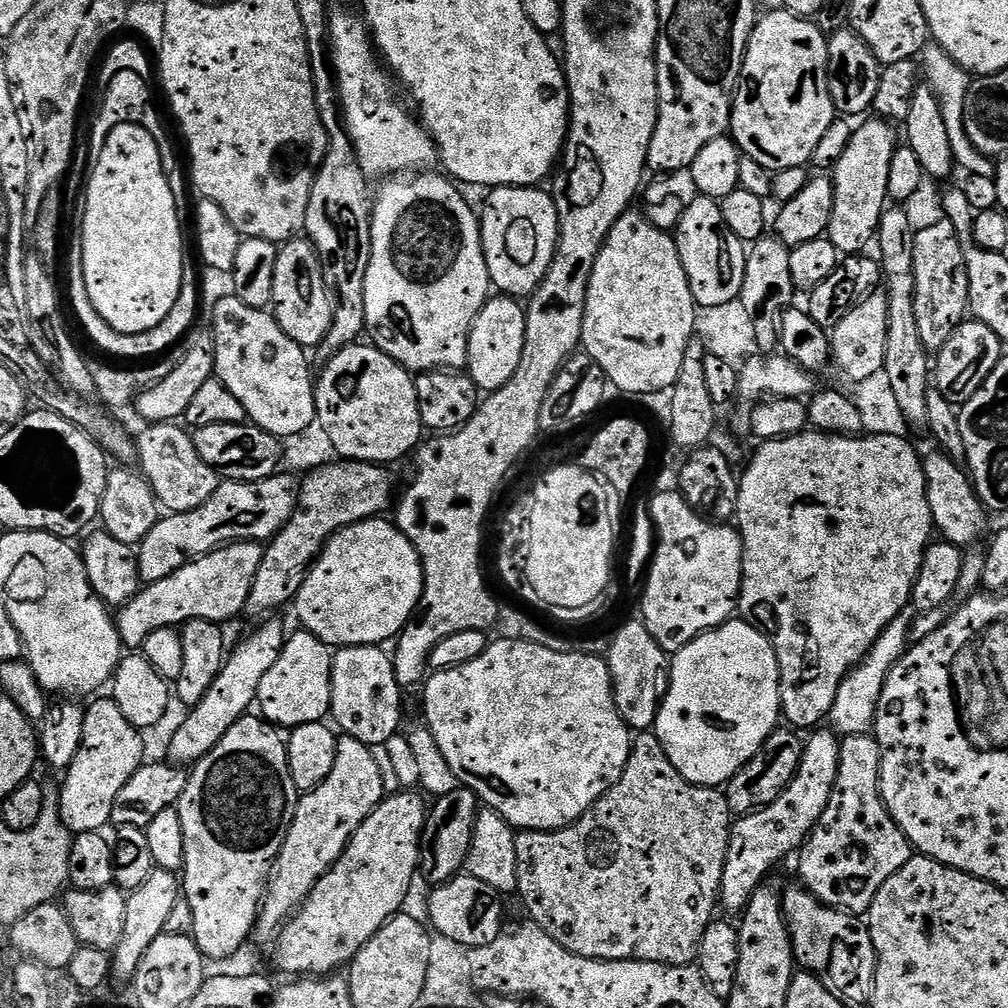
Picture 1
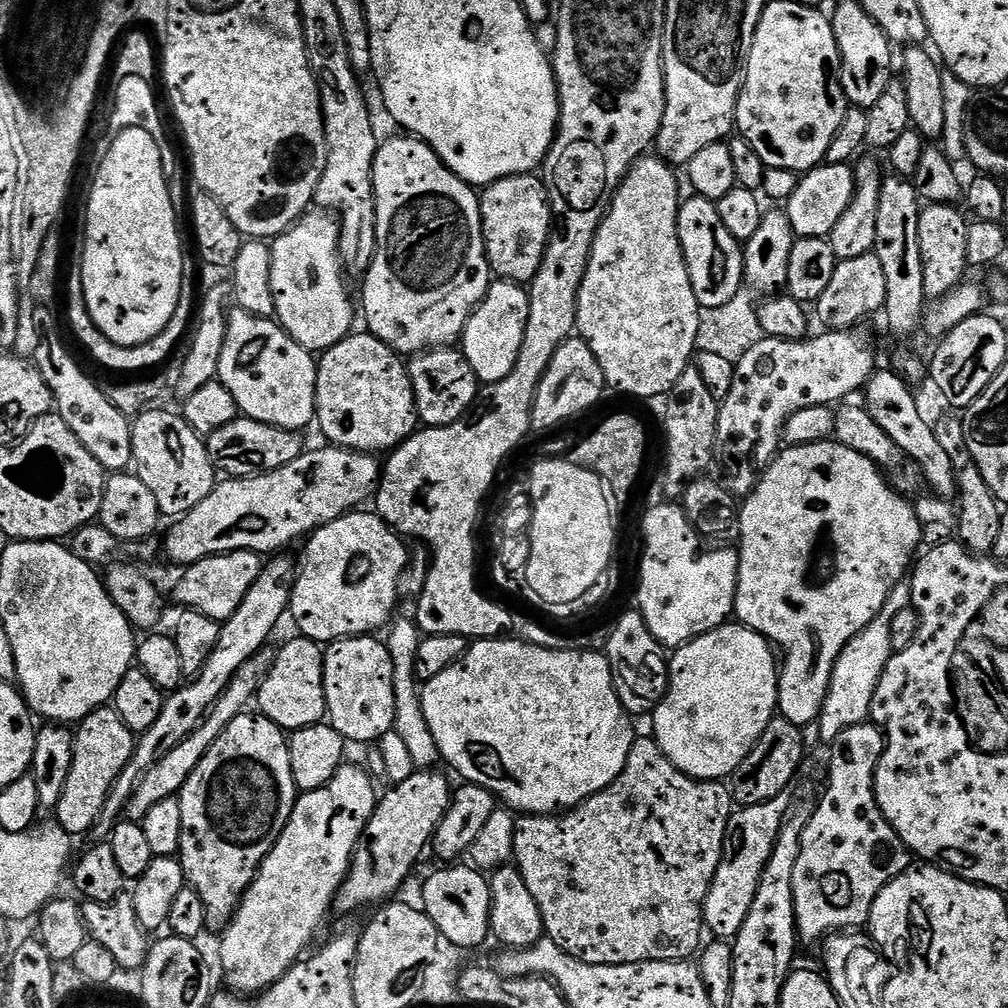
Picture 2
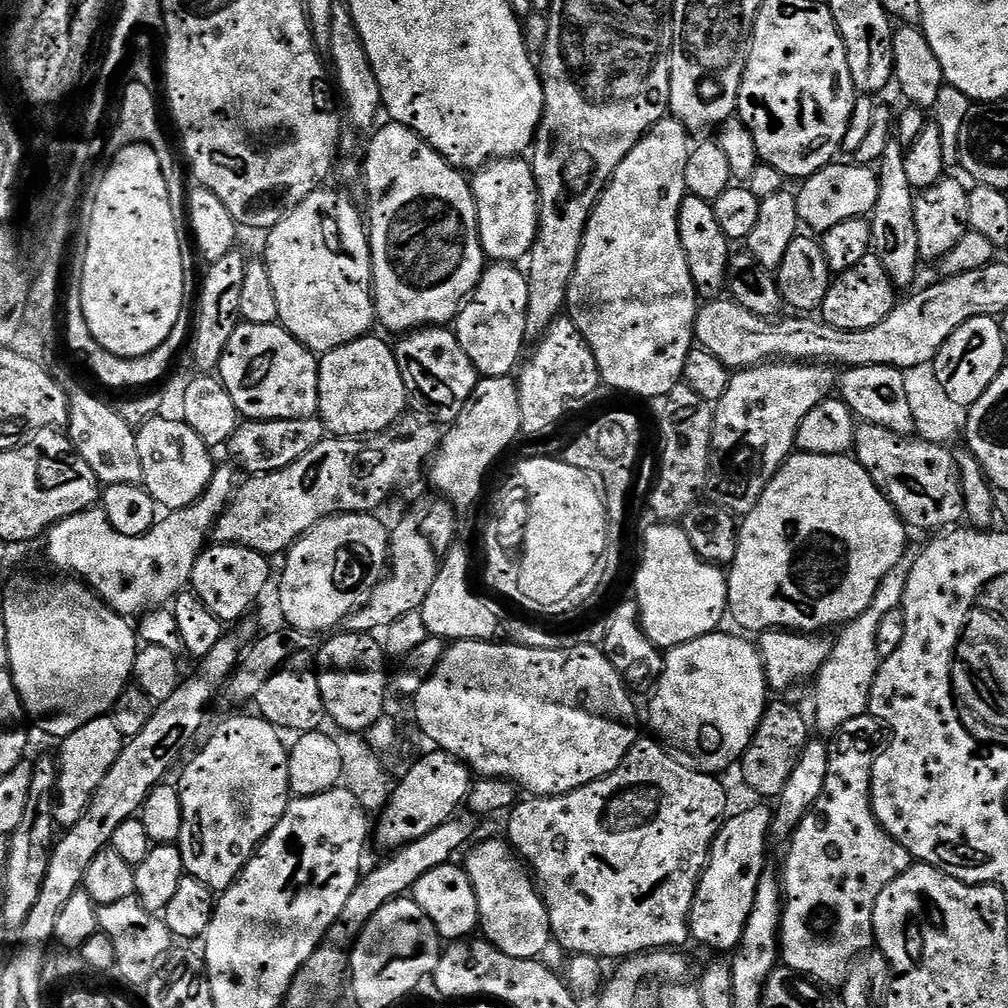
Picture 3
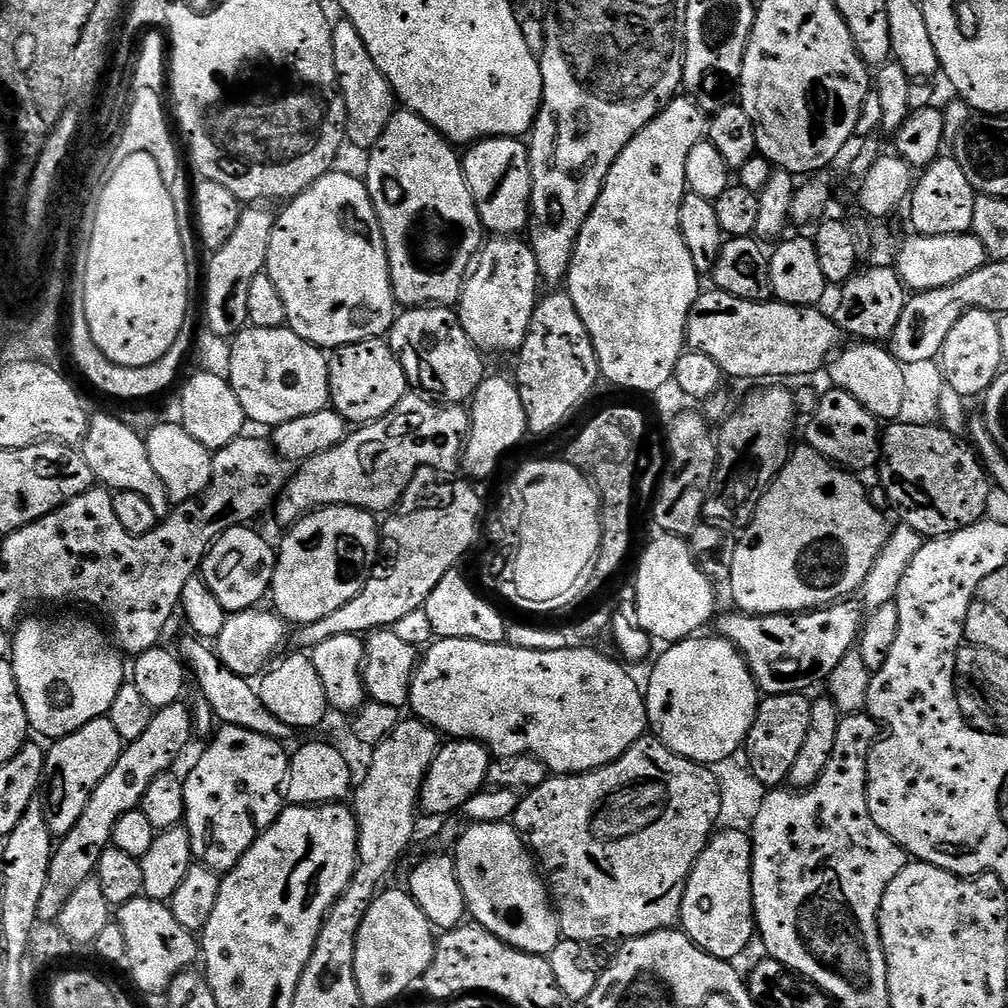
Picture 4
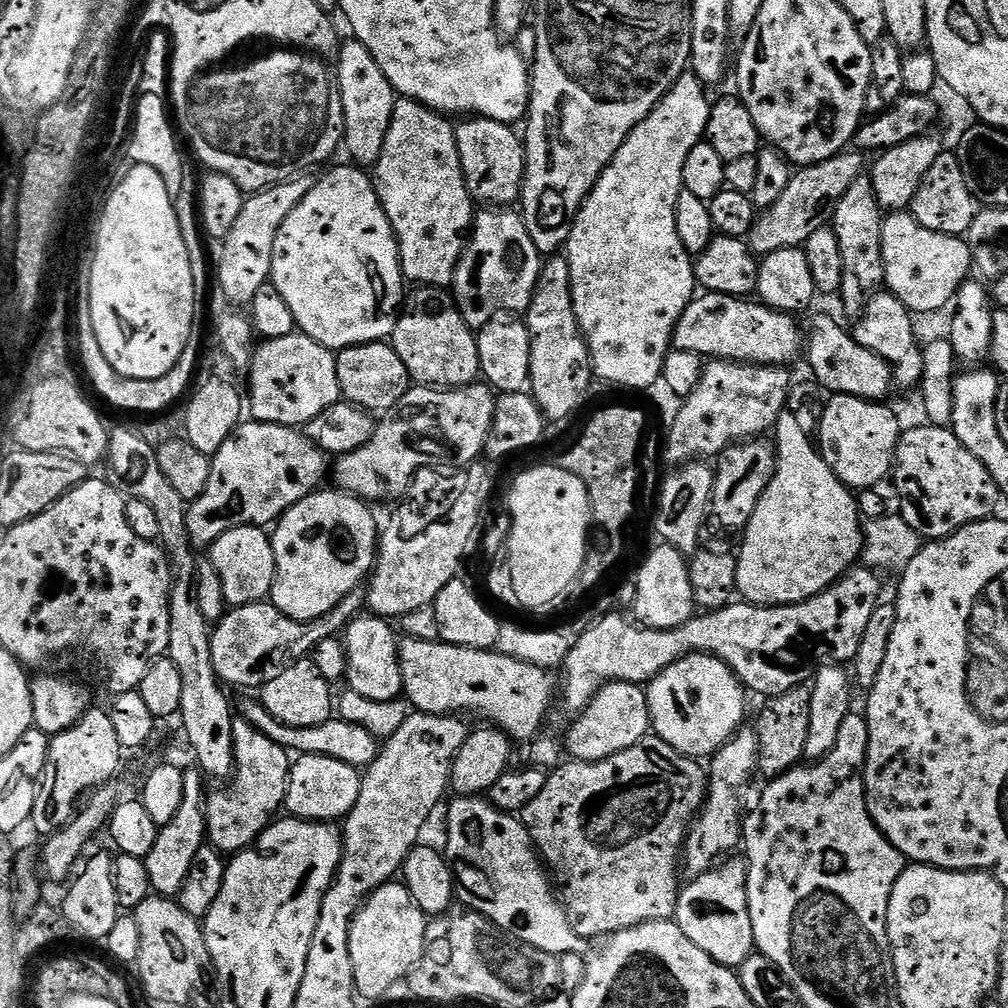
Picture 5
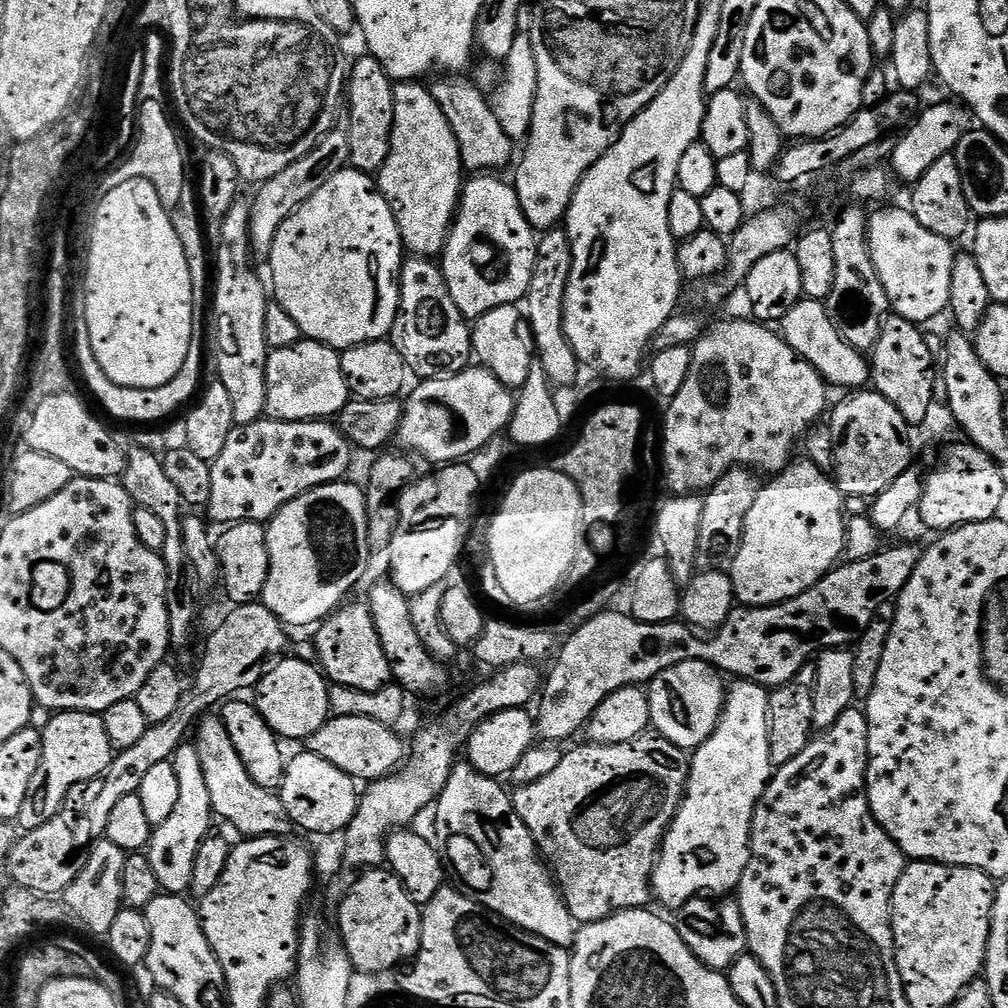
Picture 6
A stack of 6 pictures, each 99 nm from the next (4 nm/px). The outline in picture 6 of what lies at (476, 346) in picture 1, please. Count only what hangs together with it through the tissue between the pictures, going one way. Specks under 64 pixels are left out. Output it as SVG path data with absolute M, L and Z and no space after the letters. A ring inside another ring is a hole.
M476 174L471 177L469 184L467 181L463 185L456 219L448 231L448 241L442 253L442 271L450 290L450 298L454 298L454 306L458 306L466 318L480 317L495 307L507 304L519 305L527 297L530 278L534 274L537 233L520 209L515 187L498 177L496 174Z

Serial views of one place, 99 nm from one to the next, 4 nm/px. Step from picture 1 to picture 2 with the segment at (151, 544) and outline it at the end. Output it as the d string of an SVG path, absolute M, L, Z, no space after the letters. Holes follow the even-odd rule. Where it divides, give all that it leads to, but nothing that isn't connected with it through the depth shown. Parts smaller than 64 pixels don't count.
M329 446L322 450L305 451L304 455L294 458L294 462L264 476L221 479L212 492L194 506L194 510L173 523L176 525L164 540L164 552L179 566L196 564L207 556L221 556L224 552L279 553L299 536L307 537L322 525L367 505L364 503L373 499L381 471L381 461L371 452L352 452L349 448Z

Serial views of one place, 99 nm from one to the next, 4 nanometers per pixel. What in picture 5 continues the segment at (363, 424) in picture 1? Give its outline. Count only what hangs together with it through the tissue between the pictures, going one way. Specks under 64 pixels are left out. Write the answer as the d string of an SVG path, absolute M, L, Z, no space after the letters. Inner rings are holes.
M377 342L359 344L353 348L341 348L335 353L338 370L338 386L343 399L350 404L357 404L373 414L387 414L410 387L410 377L406 362L398 358L391 343Z

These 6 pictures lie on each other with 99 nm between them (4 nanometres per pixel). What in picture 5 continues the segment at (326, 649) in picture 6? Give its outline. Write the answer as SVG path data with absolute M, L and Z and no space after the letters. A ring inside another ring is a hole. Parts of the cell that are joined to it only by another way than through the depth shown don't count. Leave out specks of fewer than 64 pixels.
M360 614L349 621L342 633L342 643L348 659L347 687L362 694L362 698L374 698L374 702L401 699L404 691L400 669L400 640L397 629L392 629L388 624L391 623L383 616Z

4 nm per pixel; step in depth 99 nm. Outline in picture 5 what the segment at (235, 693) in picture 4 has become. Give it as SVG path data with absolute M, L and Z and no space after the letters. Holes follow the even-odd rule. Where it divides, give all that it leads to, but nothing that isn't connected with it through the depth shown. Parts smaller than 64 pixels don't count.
M259 699L242 701L241 704L238 704L238 712L242 719L250 722L250 726L254 726L259 732L266 734L266 738L278 742L278 746L288 749L292 754L329 756L338 762L346 762L357 770L363 770L374 762L378 751L378 741L370 734L370 730L339 718L327 720L318 726L302 726L301 728L286 726L282 722L278 722L278 718L274 718L270 714L270 710L266 710L266 706Z

